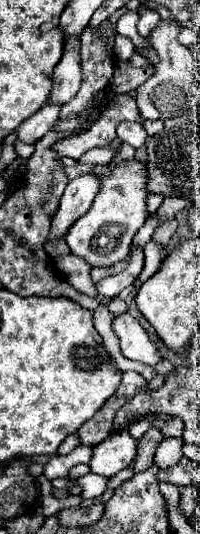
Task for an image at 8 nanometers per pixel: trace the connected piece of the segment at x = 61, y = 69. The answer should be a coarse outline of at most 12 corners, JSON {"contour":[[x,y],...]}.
{"contour":[[79,36],[65,40],[53,70],[51,102],[65,104],[81,86]]}

